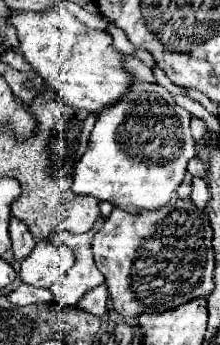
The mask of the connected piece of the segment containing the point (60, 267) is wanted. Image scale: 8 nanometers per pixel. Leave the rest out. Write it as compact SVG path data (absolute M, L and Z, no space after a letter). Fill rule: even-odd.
M49 239L37 241L33 251L21 261L19 277L23 283L51 287L75 265L75 255L67 245L55 245Z

